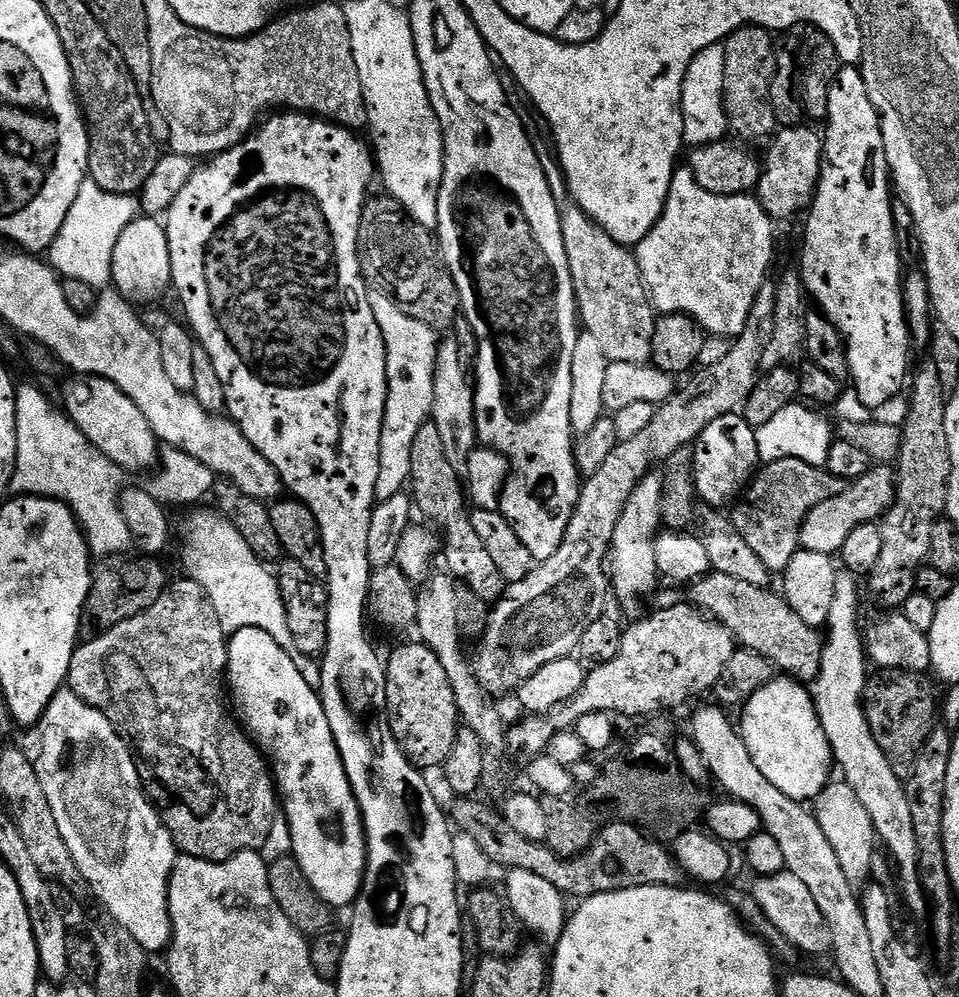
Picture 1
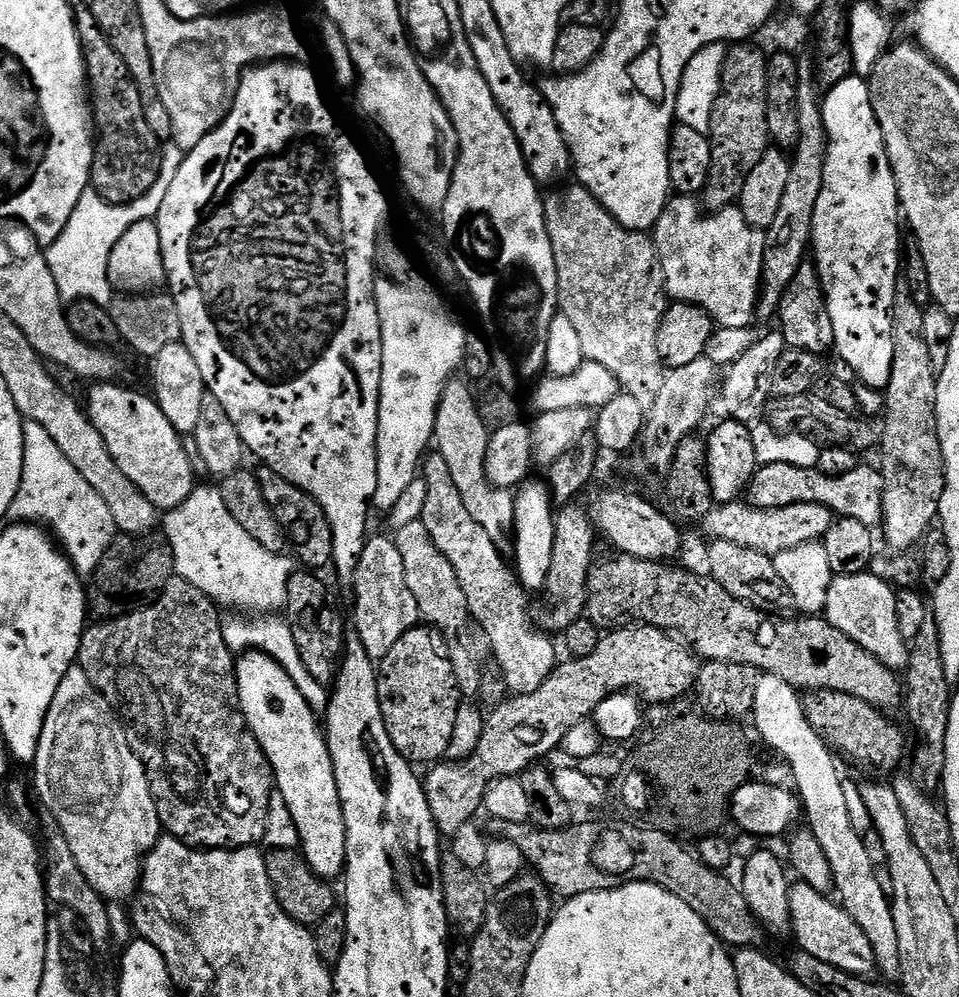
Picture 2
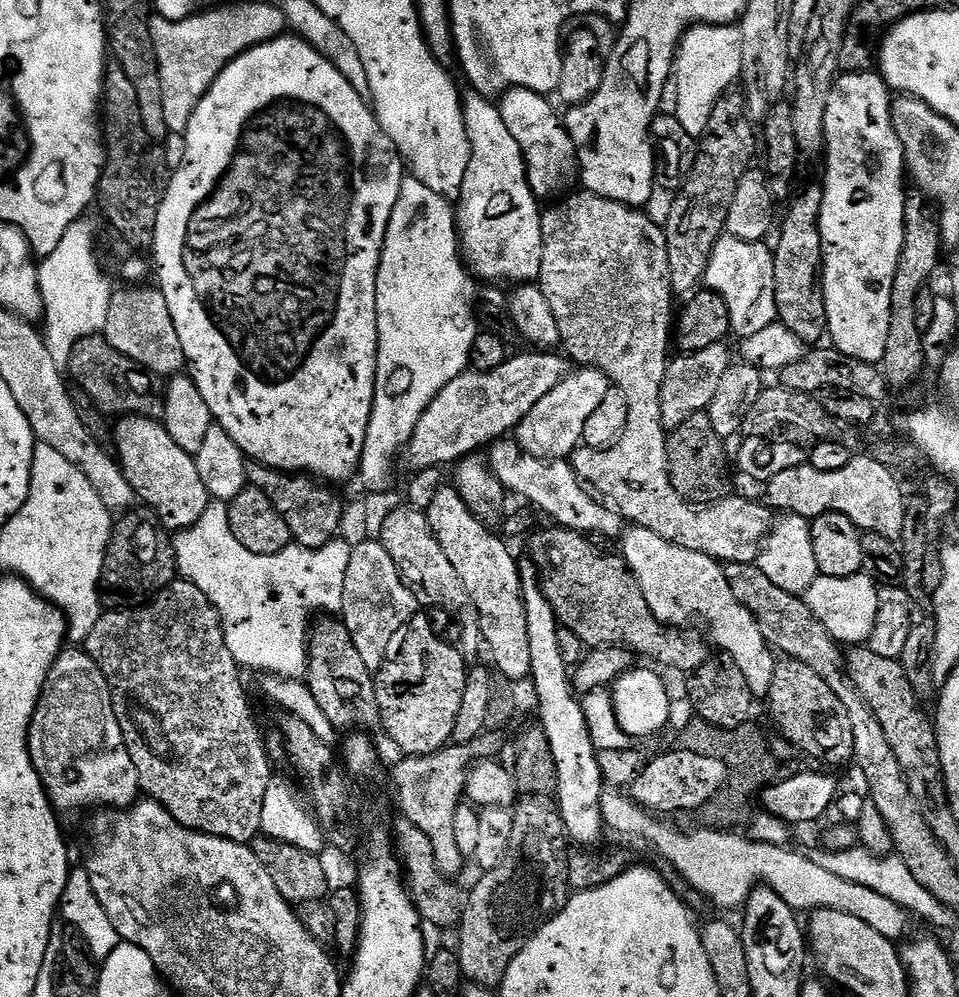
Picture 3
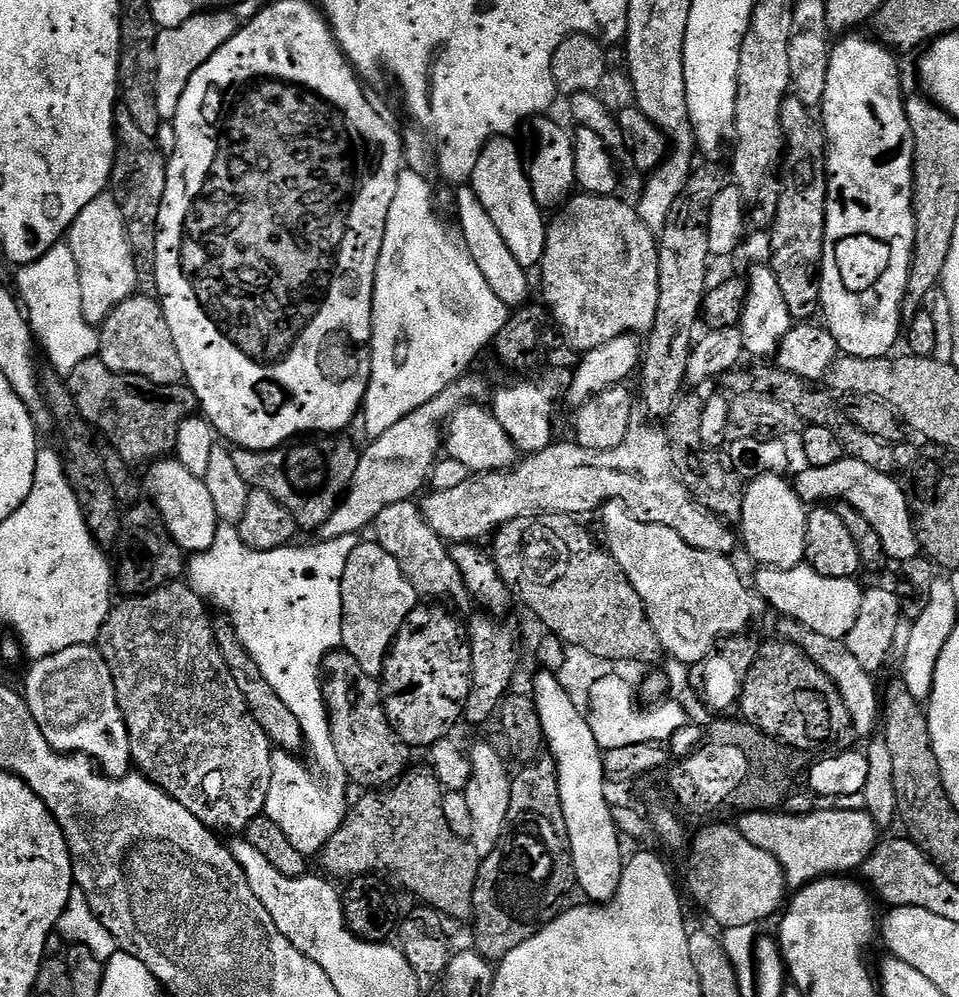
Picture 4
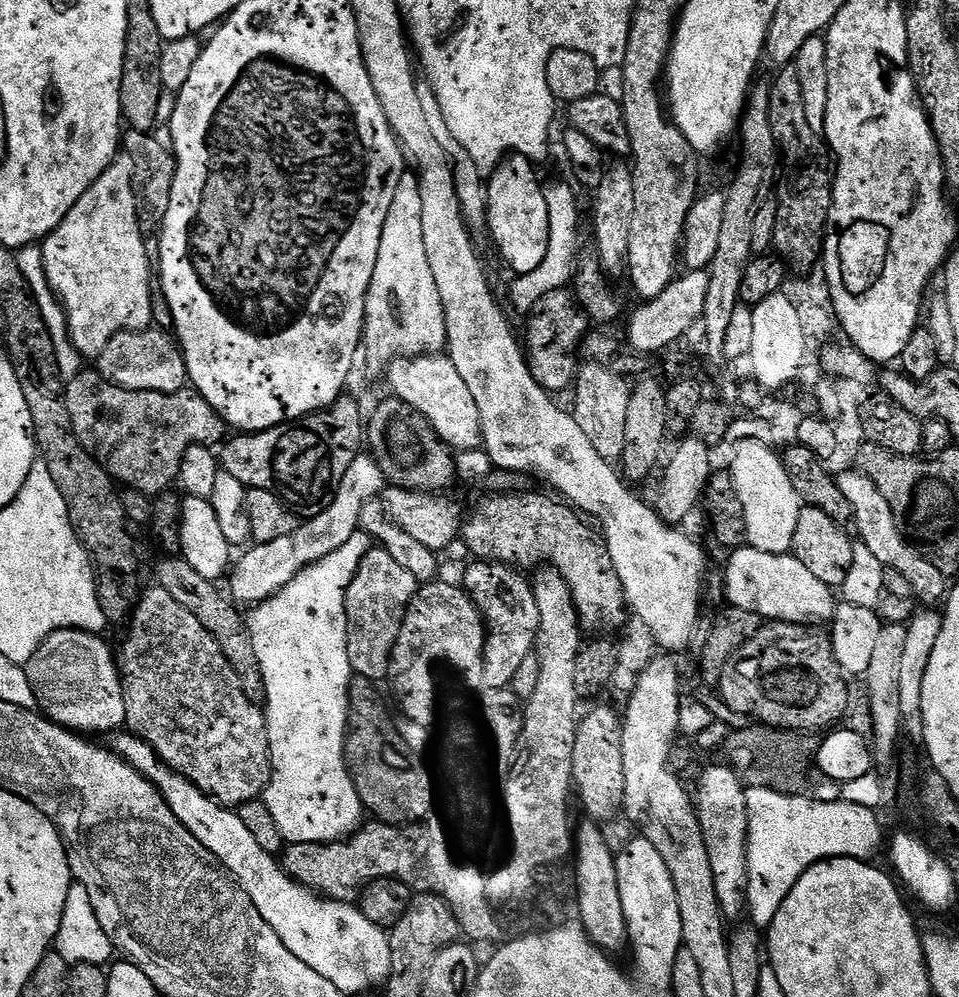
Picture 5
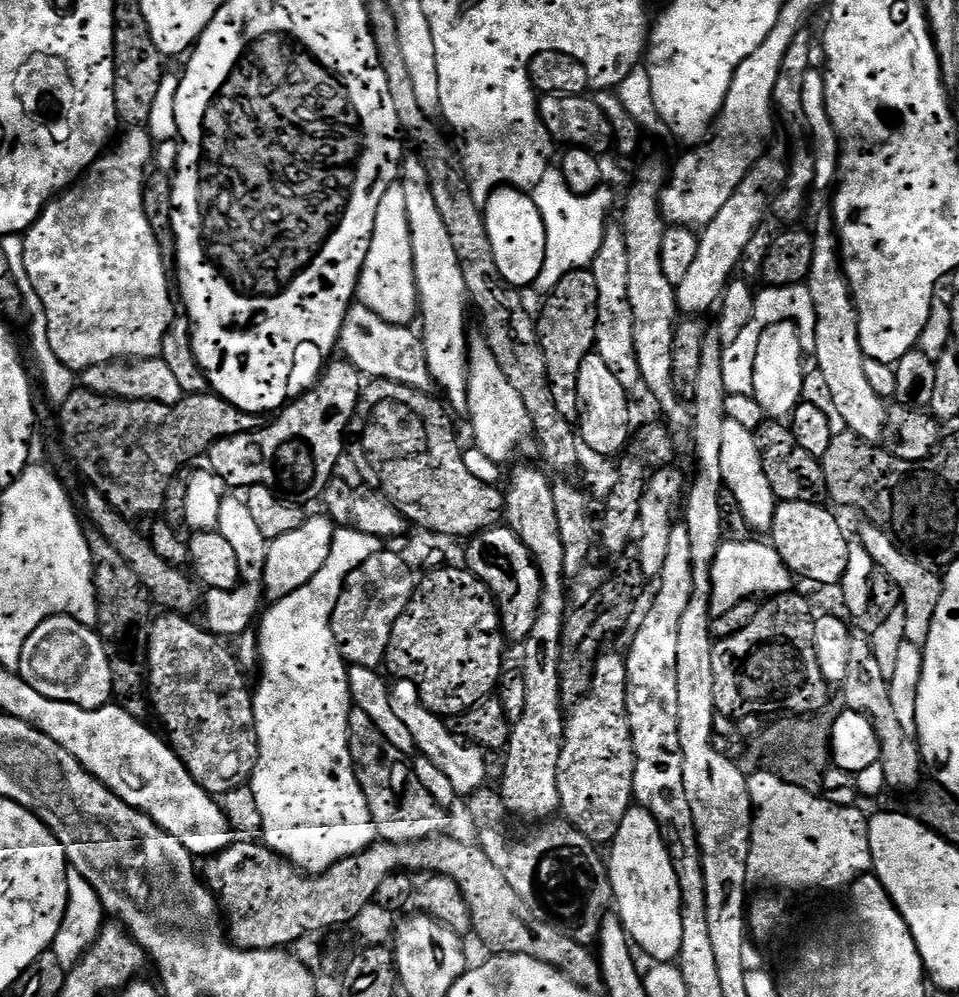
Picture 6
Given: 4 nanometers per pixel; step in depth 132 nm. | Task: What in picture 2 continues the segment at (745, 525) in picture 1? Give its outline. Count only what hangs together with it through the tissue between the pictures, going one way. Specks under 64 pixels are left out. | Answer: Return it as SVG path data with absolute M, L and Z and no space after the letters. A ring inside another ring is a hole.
M764 462L757 467L747 483L746 500L754 508L781 508L795 504L821 504L840 518L856 518L868 508L866 520L876 526L883 521L882 498L884 478L875 467L857 466L850 474L827 476L815 468L806 469L790 466L783 462Z

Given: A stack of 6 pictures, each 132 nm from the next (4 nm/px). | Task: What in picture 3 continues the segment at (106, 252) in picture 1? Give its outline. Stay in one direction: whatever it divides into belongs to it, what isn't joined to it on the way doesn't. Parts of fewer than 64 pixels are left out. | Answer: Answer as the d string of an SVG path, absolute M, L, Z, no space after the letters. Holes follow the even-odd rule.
M89 218L75 220L62 234L62 242L54 250L54 254L43 257L39 261L36 277L40 283L40 297L44 303L44 315L42 317L42 335L46 346L50 350L50 358L58 365L67 365L70 358L70 350L82 338L103 333L106 326L106 314L110 314L110 302L114 285L108 281L106 273L100 269L100 260L96 257L96 224Z

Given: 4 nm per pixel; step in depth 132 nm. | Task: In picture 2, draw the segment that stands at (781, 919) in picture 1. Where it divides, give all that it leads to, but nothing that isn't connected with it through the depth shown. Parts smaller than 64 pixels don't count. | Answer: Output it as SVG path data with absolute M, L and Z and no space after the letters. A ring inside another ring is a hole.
M796 882L789 887L788 890L788 913L792 919L791 935L796 936L799 951L806 954L814 954L814 958L818 958L822 962L830 962L830 966L834 966L843 972L849 972L852 976L871 977L871 972L877 971L876 959L874 958L874 950L870 946L870 938L866 938L866 934L862 934L862 926L858 926L858 922L854 922L854 918L850 918L850 914L835 899L829 898L825 893L814 890L814 886L803 882Z

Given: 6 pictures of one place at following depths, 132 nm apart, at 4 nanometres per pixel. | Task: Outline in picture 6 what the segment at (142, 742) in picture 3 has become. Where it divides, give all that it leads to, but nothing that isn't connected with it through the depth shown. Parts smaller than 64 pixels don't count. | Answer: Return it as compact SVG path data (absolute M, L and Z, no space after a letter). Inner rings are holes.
M163 614L157 615L152 621L152 626L148 630L148 671L150 673L150 696L160 707L160 716L165 720L163 731L166 733L167 739L170 741L172 748L176 751L180 761L188 767L188 773L194 777L199 784L212 793L217 798L223 798L230 790L235 788L245 787L249 783L254 766L258 762L258 734L256 733L256 719L254 718L254 710L252 709L253 693L250 691L250 684L244 681L246 676L245 669L241 668L239 659L227 648L225 641L221 637L213 636L207 628L196 624L192 620L187 620L189 617L184 614Z

